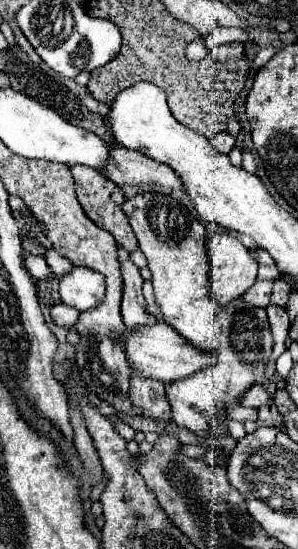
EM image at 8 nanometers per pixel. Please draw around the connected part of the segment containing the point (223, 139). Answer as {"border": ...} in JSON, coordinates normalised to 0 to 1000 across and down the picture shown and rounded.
{"border":[[[732,242],[732,246],[718,250],[711,264],[718,264],[718,271],[725,271],[732,279],[765,282],[765,279],[785,271],[785,250],[779,250],[772,242]]]}

